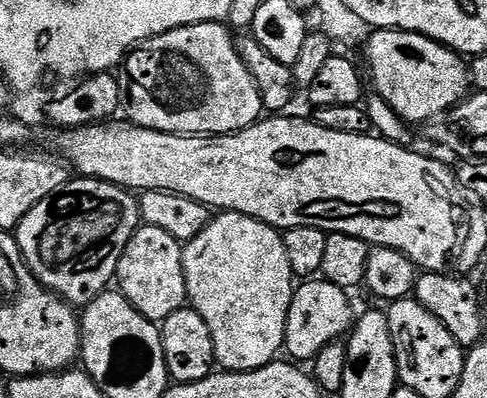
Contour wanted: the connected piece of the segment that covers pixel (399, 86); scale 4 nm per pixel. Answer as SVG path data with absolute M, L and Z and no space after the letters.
M374 29L363 43L376 97L387 100L404 122L428 124L465 101L471 90L466 59L455 50L410 30Z

